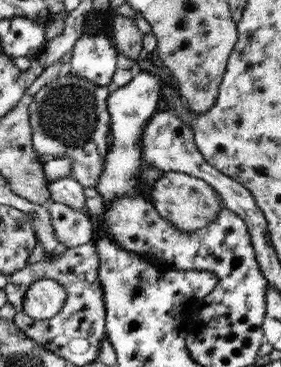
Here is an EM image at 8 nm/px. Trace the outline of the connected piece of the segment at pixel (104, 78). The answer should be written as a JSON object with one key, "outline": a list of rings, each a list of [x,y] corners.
{"outline":[[[83,35],[76,40],[70,58],[72,76],[84,78],[98,86],[108,86],[114,78],[119,56],[115,46],[104,36]]]}

